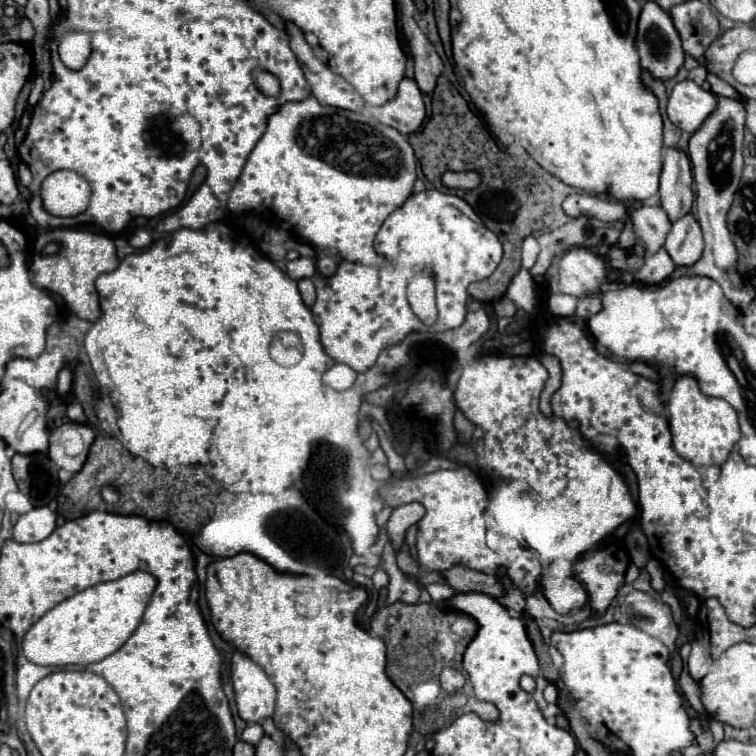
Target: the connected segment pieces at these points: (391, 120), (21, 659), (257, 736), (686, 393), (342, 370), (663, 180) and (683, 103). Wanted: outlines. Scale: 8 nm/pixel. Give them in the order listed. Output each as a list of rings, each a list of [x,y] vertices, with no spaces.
[[[404,79],[400,83],[398,95],[392,101],[388,101],[380,107],[368,107],[366,113],[370,113],[374,119],[382,121],[384,125],[398,129],[404,137],[416,133],[426,120],[423,94],[420,93],[414,79]]]
[[[22,651],[18,655],[18,667],[16,667],[16,689],[18,689],[18,701],[20,701],[20,713],[24,709],[24,703],[32,691],[32,687],[42,679],[50,675],[50,667],[40,667],[30,663]]]
[[[250,723],[250,725],[244,729],[244,733],[242,733],[242,741],[252,743],[252,745],[258,745],[258,741],[262,739],[262,735],[264,735],[262,725],[260,725],[260,723]]]
[[[682,375],[674,383],[668,401],[668,419],[670,419],[674,451],[682,459],[694,463],[696,467],[722,465],[730,455],[732,447],[736,445],[736,441],[740,439],[738,415],[732,409],[732,405],[724,399],[714,399],[704,395],[698,387],[698,381],[692,375]]]
[[[336,363],[332,365],[326,373],[324,373],[324,383],[328,387],[332,387],[334,391],[346,391],[354,385],[356,381],[356,371],[350,369],[348,365],[342,365],[342,363]]]
[[[666,149],[662,157],[662,173],[660,173],[660,205],[668,213],[670,221],[678,221],[692,209],[694,193],[692,193],[692,171],[690,159],[680,149]]]
[[[686,79],[674,85],[668,97],[666,113],[676,127],[694,133],[704,123],[704,119],[714,111],[716,103],[718,101],[710,91],[704,91],[698,83]]]

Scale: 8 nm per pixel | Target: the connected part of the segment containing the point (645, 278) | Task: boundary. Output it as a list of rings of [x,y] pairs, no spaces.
[[[660,249],[658,253],[648,255],[648,257],[644,259],[644,265],[642,265],[640,271],[636,273],[636,277],[638,277],[640,283],[646,283],[646,285],[650,283],[650,285],[654,285],[654,283],[660,283],[660,281],[664,281],[666,277],[670,277],[674,269],[676,269],[676,265],[672,263],[672,259],[670,259],[670,255],[666,253],[666,249]]]

